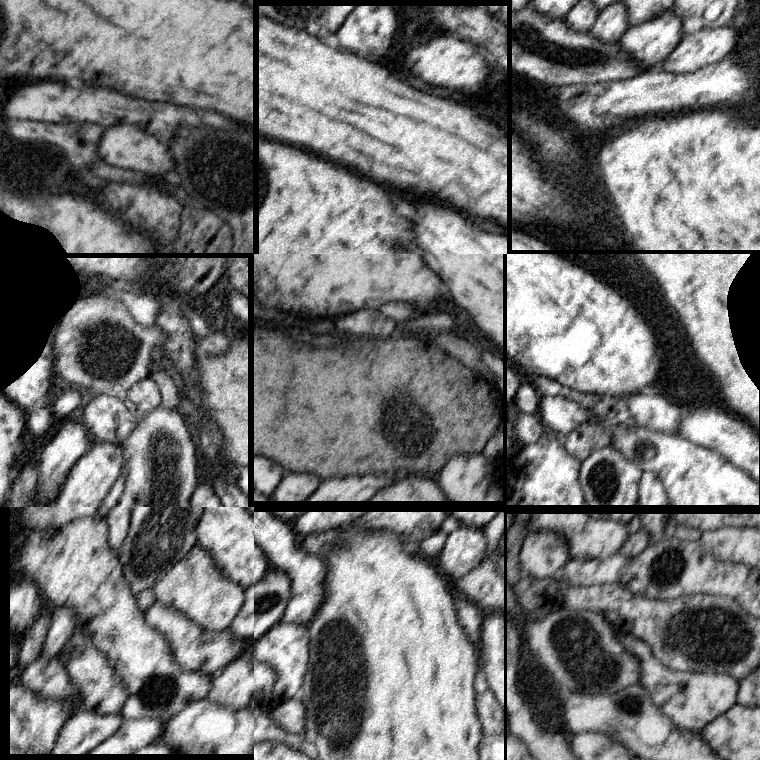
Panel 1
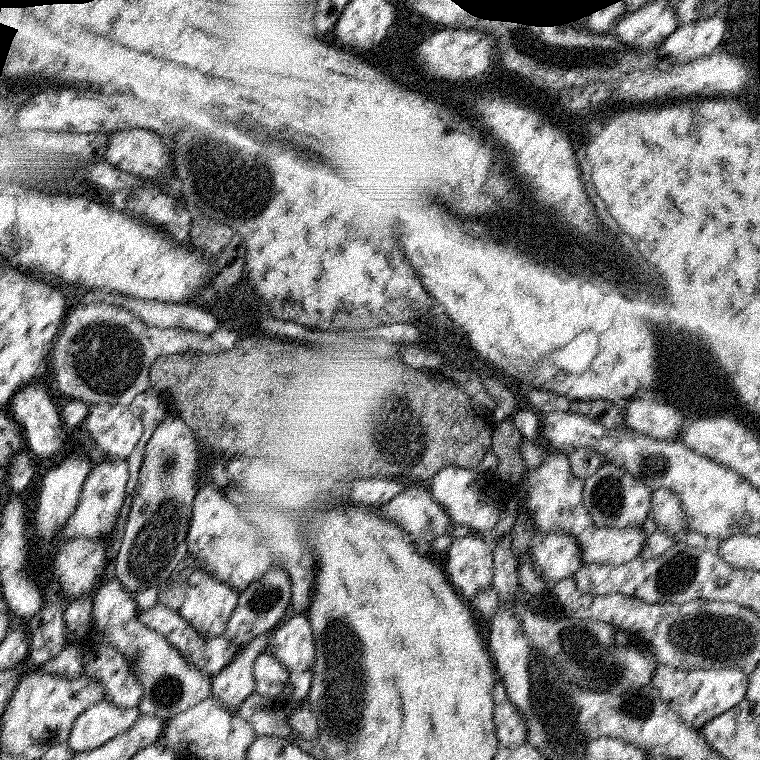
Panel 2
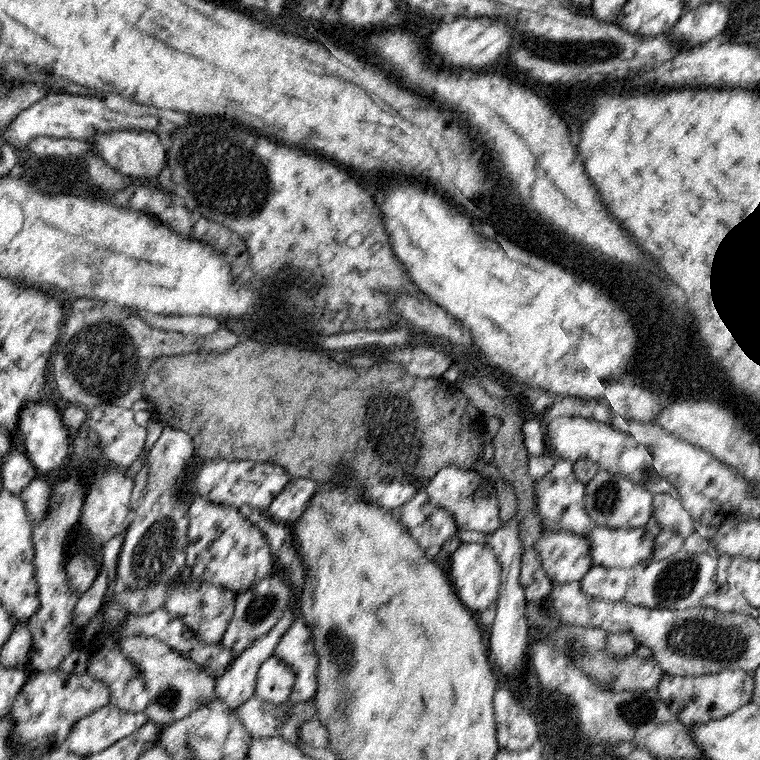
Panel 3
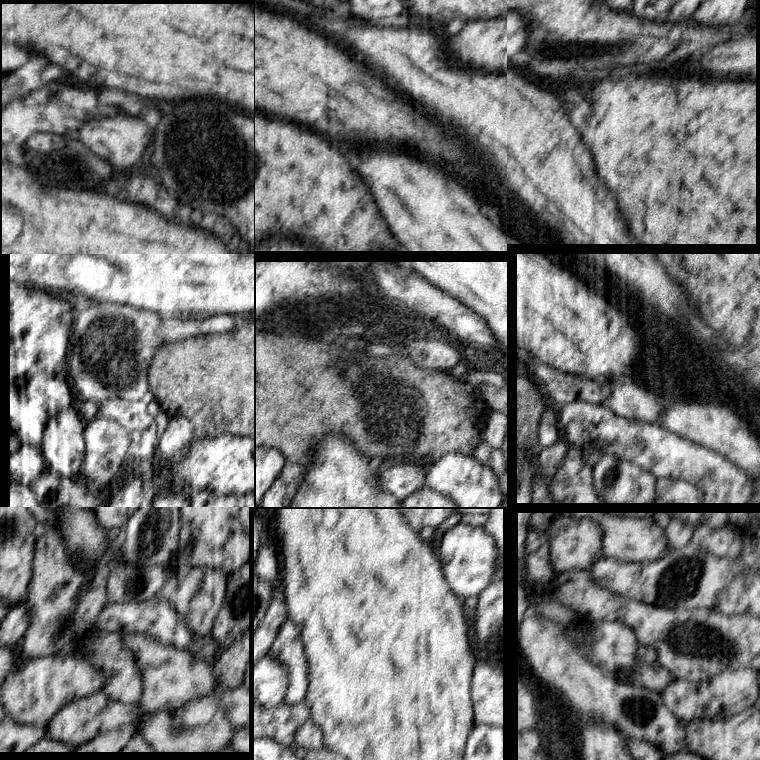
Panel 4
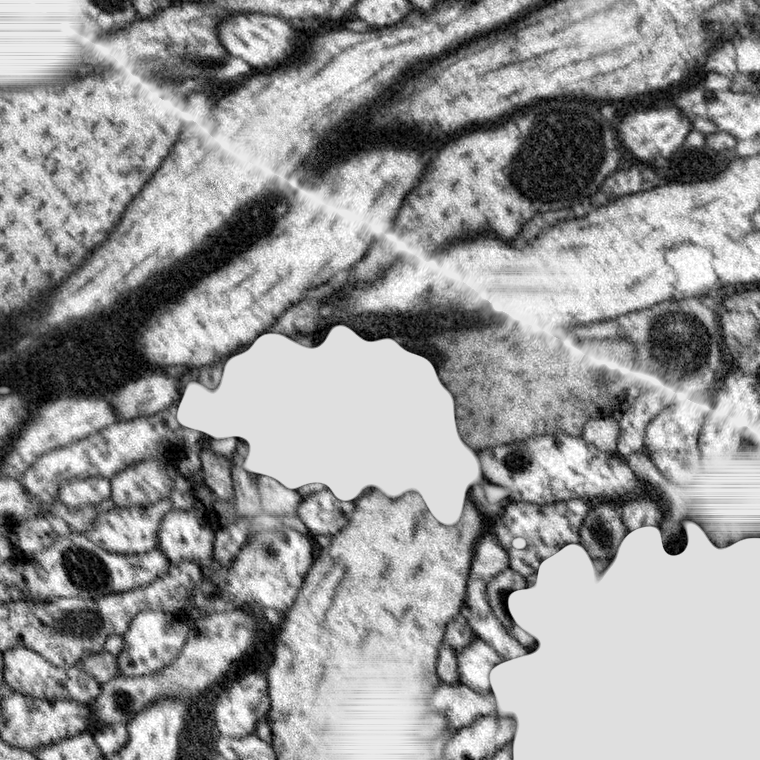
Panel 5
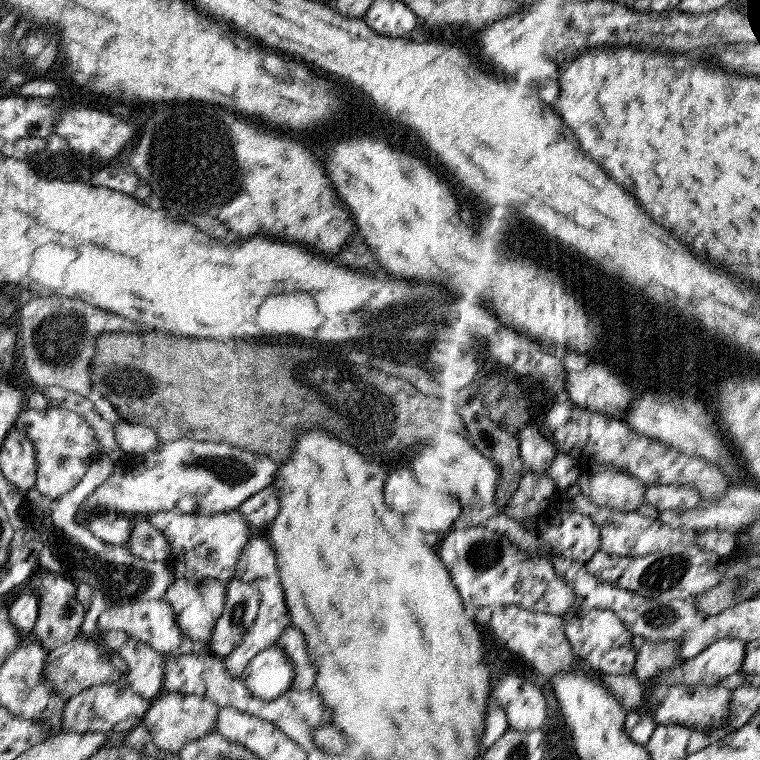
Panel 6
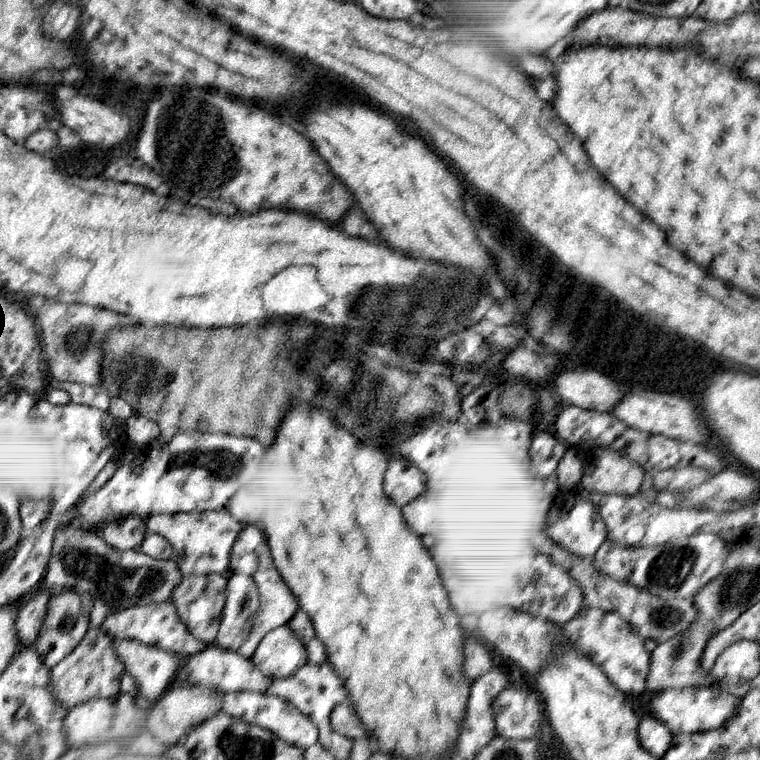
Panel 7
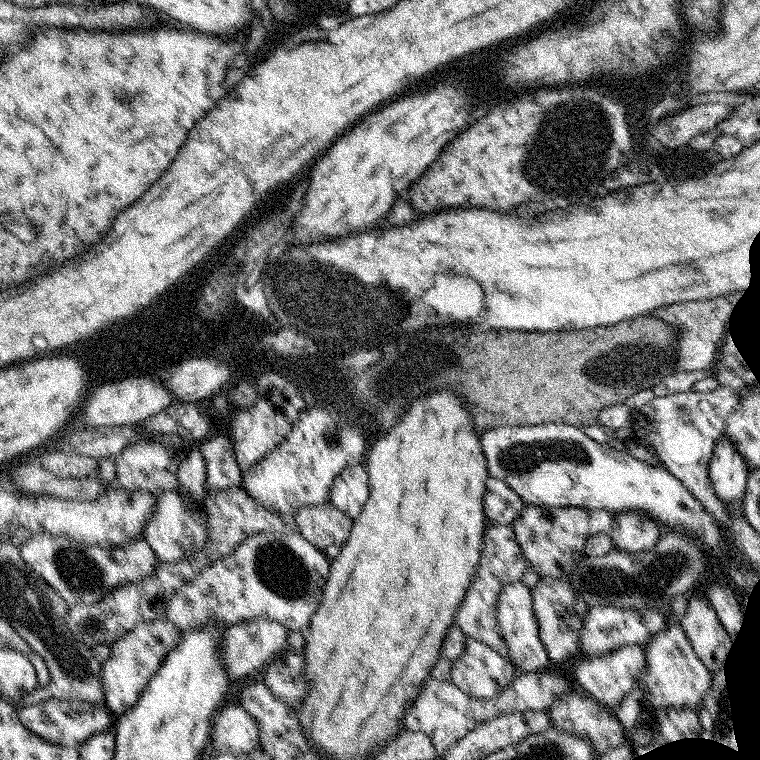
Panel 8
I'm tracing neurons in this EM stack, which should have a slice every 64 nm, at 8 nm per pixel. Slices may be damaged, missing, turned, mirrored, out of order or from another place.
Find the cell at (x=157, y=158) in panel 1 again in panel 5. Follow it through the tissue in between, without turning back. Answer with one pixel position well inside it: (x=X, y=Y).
(x=650, y=133)

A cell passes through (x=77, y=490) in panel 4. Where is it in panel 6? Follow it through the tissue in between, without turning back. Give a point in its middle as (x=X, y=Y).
(x=72, y=551)

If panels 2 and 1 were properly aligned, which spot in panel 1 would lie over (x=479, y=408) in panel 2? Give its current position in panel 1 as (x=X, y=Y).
(x=485, y=384)

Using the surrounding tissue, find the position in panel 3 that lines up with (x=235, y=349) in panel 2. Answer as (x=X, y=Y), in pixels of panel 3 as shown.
(x=236, y=355)

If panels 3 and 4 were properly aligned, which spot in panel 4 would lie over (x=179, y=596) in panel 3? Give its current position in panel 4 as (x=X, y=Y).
(x=172, y=583)

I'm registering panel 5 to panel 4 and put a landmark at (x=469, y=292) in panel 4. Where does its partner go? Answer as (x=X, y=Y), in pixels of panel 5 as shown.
(x=305, y=285)

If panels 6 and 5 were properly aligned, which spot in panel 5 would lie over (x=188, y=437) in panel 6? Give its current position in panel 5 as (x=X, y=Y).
(x=558, y=426)

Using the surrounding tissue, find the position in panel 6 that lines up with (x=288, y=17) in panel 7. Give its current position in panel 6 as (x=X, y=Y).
(x=297, y=27)

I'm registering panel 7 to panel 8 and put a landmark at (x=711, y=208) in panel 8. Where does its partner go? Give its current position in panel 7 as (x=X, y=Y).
(x=58, y=205)

